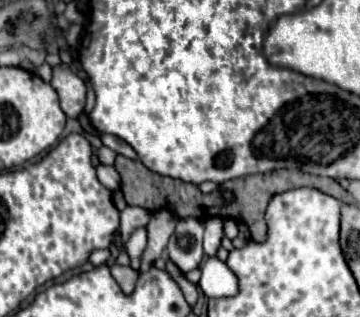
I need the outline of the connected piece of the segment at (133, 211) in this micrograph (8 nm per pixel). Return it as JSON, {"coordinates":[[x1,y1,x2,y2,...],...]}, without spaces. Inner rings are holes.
{"coordinates":[[126,207,122,213,120,213,120,233,122,233,123,244,120,250,124,250,124,243,128,239,128,235,136,229,136,227,146,227,148,221,150,221,150,211,144,209,144,207]]}

